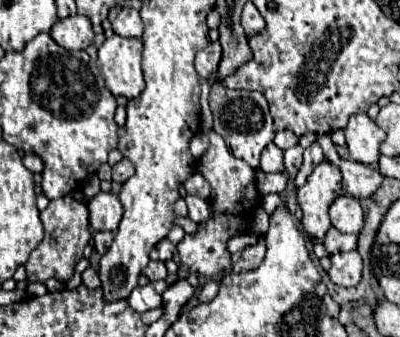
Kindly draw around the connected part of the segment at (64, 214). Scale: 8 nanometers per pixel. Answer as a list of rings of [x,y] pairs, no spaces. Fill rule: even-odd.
[[[69,195],[49,201],[47,209],[41,211],[41,221],[45,227],[45,239],[41,241],[41,245],[37,245],[31,251],[31,255],[25,263],[27,279],[57,277],[61,281],[67,281],[67,279],[71,279],[77,261],[83,257],[83,249],[87,247],[87,243],[91,239],[89,221],[87,221],[87,205],[83,201],[69,197]]]

